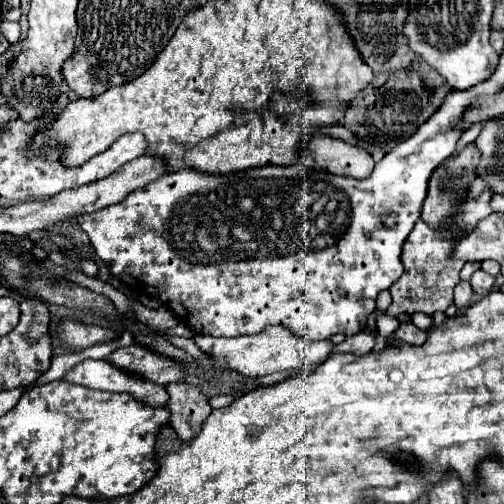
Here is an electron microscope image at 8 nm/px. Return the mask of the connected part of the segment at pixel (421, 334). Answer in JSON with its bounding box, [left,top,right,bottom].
[393,321,425,345]

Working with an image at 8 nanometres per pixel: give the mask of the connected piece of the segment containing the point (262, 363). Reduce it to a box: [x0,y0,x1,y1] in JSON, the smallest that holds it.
[195,325,335,377]

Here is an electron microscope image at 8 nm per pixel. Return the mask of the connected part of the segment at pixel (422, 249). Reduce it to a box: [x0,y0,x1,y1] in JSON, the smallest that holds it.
[387,221,465,315]

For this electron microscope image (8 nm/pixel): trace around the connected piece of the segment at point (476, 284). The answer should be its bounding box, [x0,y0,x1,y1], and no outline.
[471,269,495,297]

